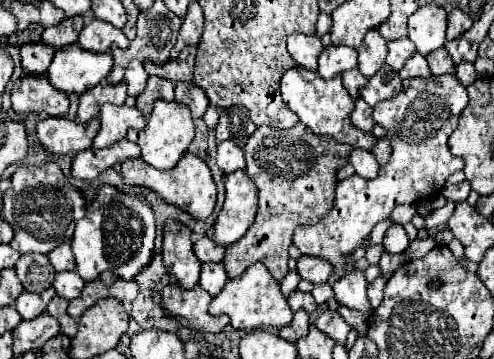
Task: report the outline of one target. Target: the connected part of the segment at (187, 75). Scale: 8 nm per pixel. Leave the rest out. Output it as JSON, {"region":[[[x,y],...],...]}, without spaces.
{"region":[[[191,45],[191,47],[185,47],[175,59],[169,59],[165,65],[153,65],[151,61],[145,61],[145,71],[149,75],[157,75],[157,77],[165,77],[173,83],[177,81],[187,81],[191,83],[193,81],[193,63],[195,63],[195,53],[197,53],[197,47]]]}

